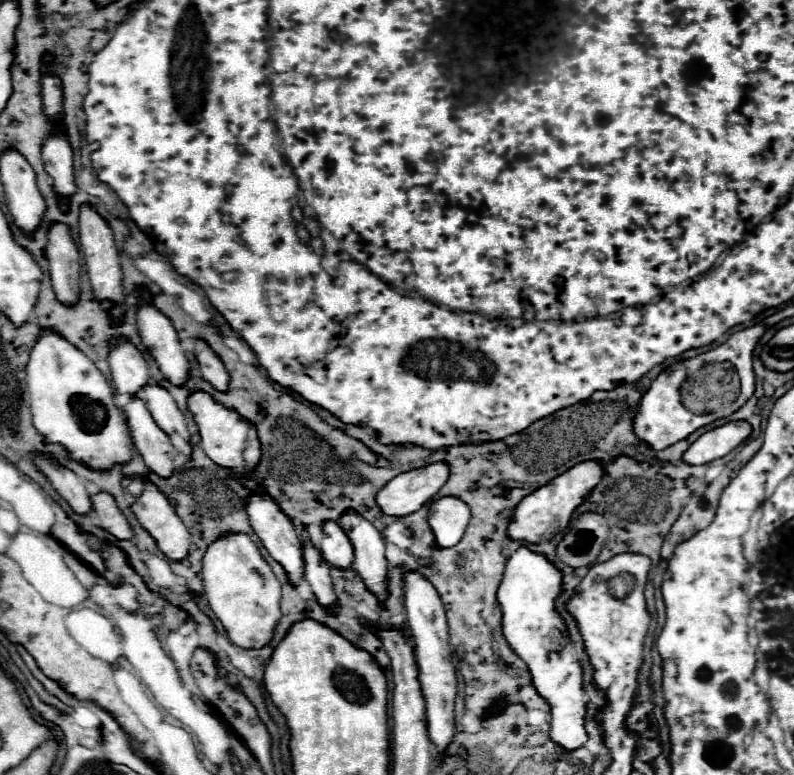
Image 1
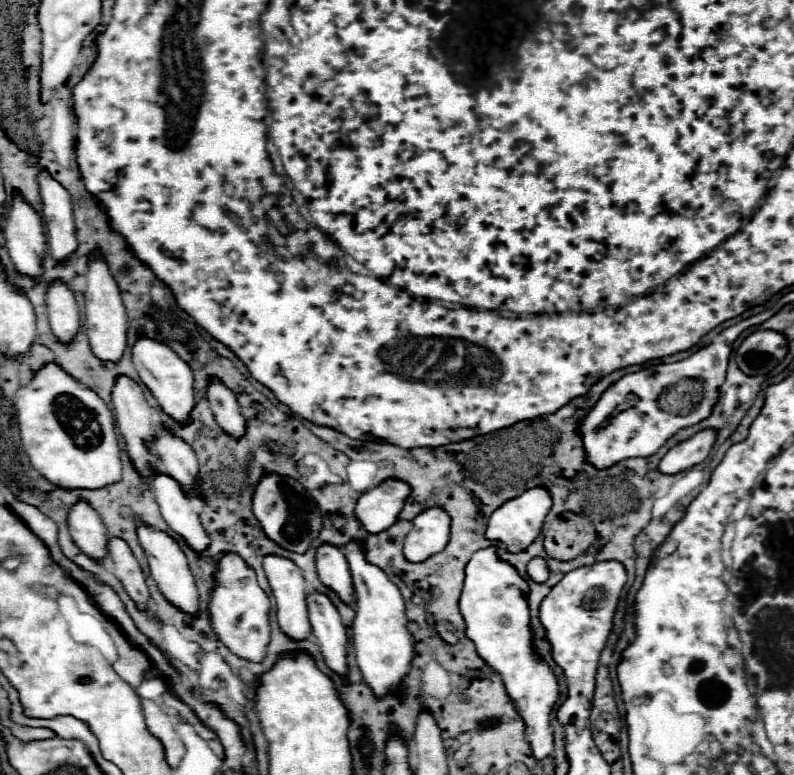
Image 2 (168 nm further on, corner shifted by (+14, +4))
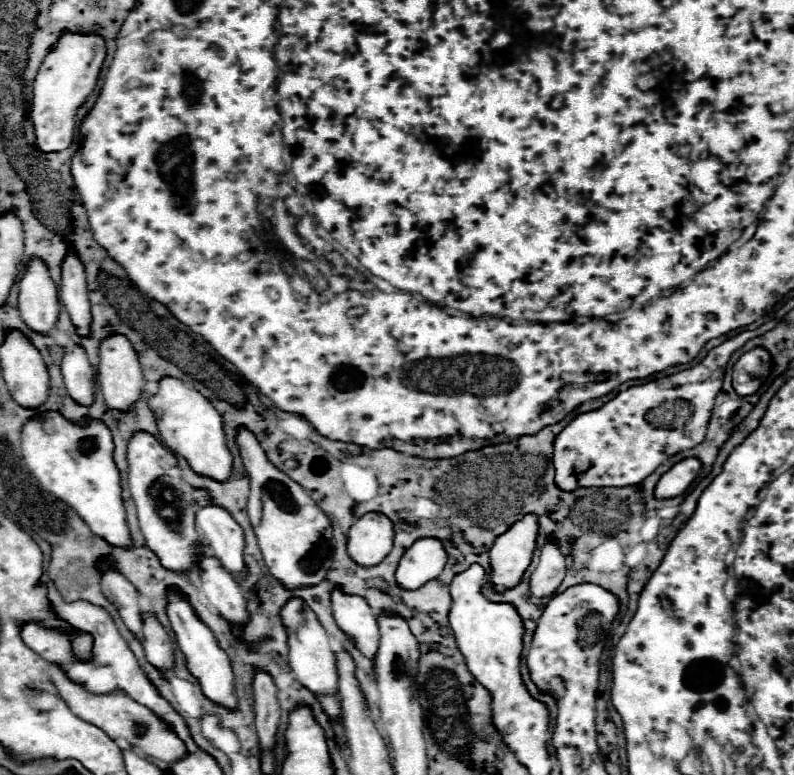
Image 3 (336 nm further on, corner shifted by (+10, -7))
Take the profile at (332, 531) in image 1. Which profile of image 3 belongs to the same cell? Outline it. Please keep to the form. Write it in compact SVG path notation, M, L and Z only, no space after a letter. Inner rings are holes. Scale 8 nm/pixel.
M335 590L331 600L337 626L355 642L357 650L373 662L379 646L377 614L361 596L351 596L343 594L341 590Z

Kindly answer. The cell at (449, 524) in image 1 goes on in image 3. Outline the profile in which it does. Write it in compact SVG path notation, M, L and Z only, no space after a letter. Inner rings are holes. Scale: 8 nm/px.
M435 538L417 540L401 558L395 582L403 590L417 590L425 582L435 580L447 564L447 554L443 544Z

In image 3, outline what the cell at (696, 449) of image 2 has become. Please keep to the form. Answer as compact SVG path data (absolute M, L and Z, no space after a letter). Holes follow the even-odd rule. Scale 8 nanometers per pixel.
M685 458L681 462L677 462L671 470L667 470L657 486L655 486L655 498L657 500L667 500L667 498L675 498L681 496L691 482L695 480L693 474L701 470L701 462L697 458Z

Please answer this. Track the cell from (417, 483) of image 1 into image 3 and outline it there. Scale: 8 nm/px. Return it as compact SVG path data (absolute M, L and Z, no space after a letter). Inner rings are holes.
M365 514L349 528L347 554L355 564L363 568L379 564L391 552L391 548L393 524L383 514Z

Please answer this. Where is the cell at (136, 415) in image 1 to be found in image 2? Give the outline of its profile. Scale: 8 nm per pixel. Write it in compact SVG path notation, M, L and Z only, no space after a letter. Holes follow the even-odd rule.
M157 473L151 479L151 487L167 525L175 533L179 533L195 551L205 549L209 545L209 535L203 531L199 511L195 509L193 501L185 495L181 485L173 477Z

